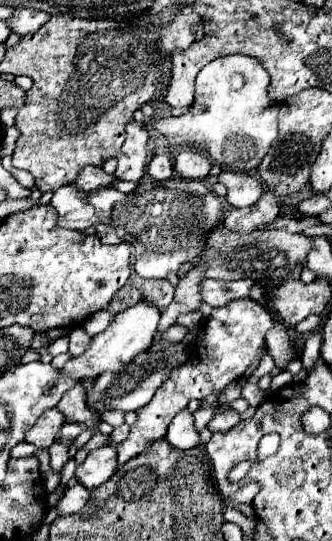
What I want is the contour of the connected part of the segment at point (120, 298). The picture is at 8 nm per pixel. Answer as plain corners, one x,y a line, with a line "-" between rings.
135,271
131,273
127,285
111,299
107,305
107,311
111,315
117,315
125,309
129,309
137,301
151,301
151,305
157,305
157,309
163,309
173,301
173,285
167,279
141,279

